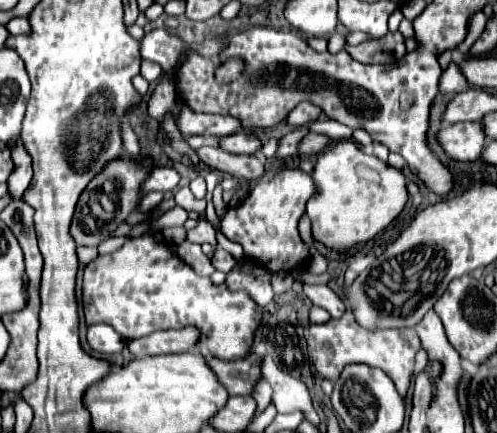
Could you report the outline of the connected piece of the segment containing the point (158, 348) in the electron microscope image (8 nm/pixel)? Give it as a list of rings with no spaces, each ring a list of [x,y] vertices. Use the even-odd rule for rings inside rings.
[[[192,326],[180,328],[180,330],[164,330],[164,332],[154,332],[144,338],[128,342],[128,352],[138,358],[138,356],[154,356],[154,354],[180,354],[180,352],[190,352],[194,350],[194,344],[198,342],[198,330]]]

